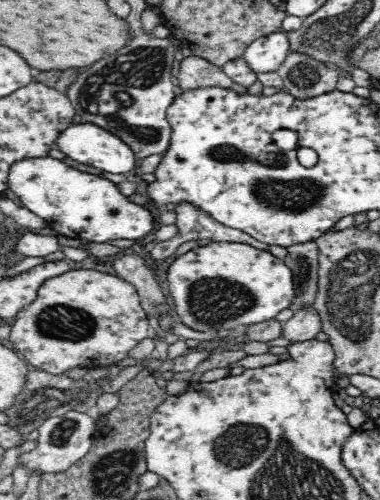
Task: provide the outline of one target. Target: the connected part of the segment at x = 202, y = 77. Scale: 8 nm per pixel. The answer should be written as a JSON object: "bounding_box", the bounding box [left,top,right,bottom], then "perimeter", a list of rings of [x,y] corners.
{"bounding_box":[177,54,234,91],"perimeter":[[[193,54],[180,62],[177,80],[183,91],[204,86],[229,88],[234,82],[222,67]]]}

